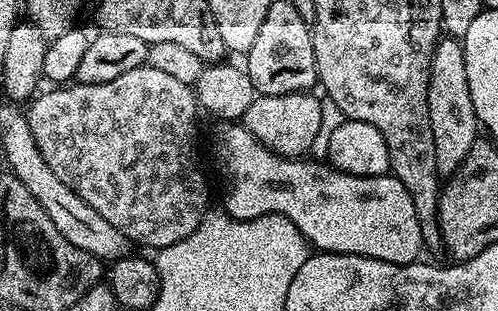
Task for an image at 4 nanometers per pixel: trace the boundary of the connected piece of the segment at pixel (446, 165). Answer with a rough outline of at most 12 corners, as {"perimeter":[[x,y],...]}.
{"perimeter":[[440,37],[429,124],[446,180],[480,141],[462,41]]}

